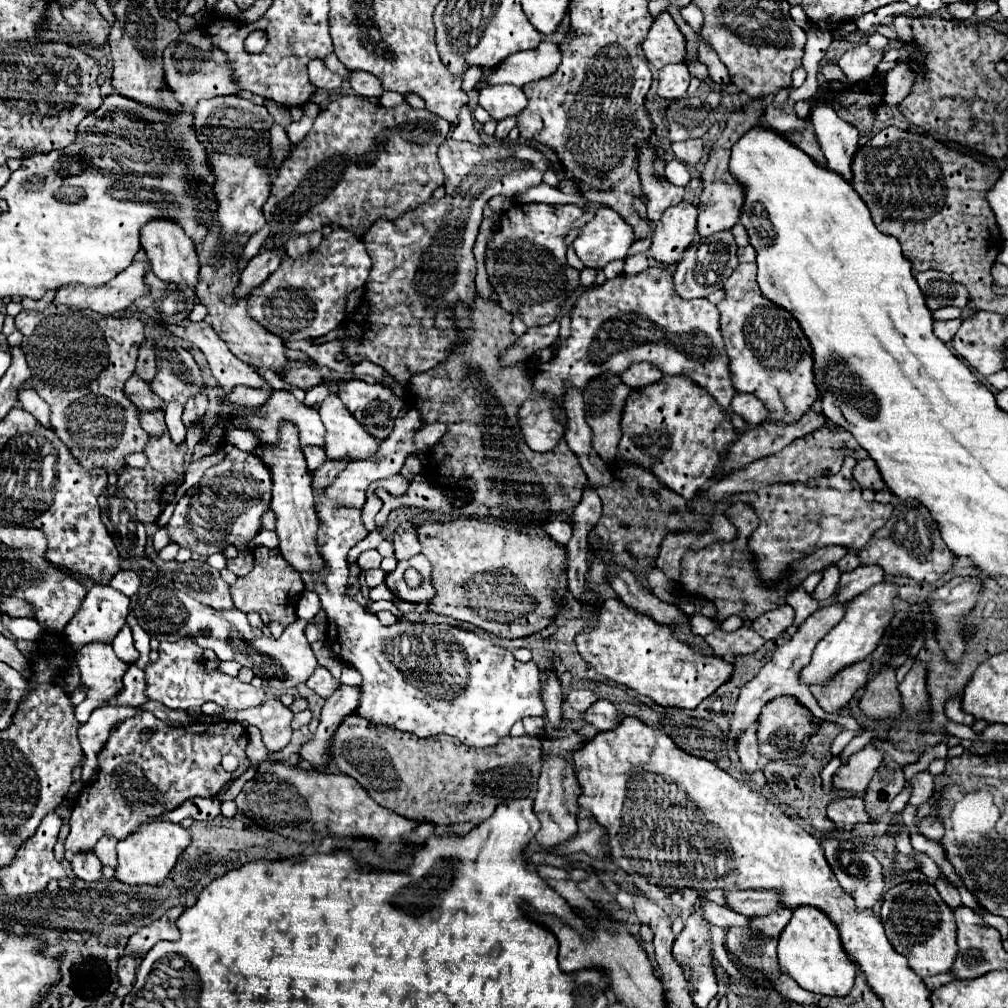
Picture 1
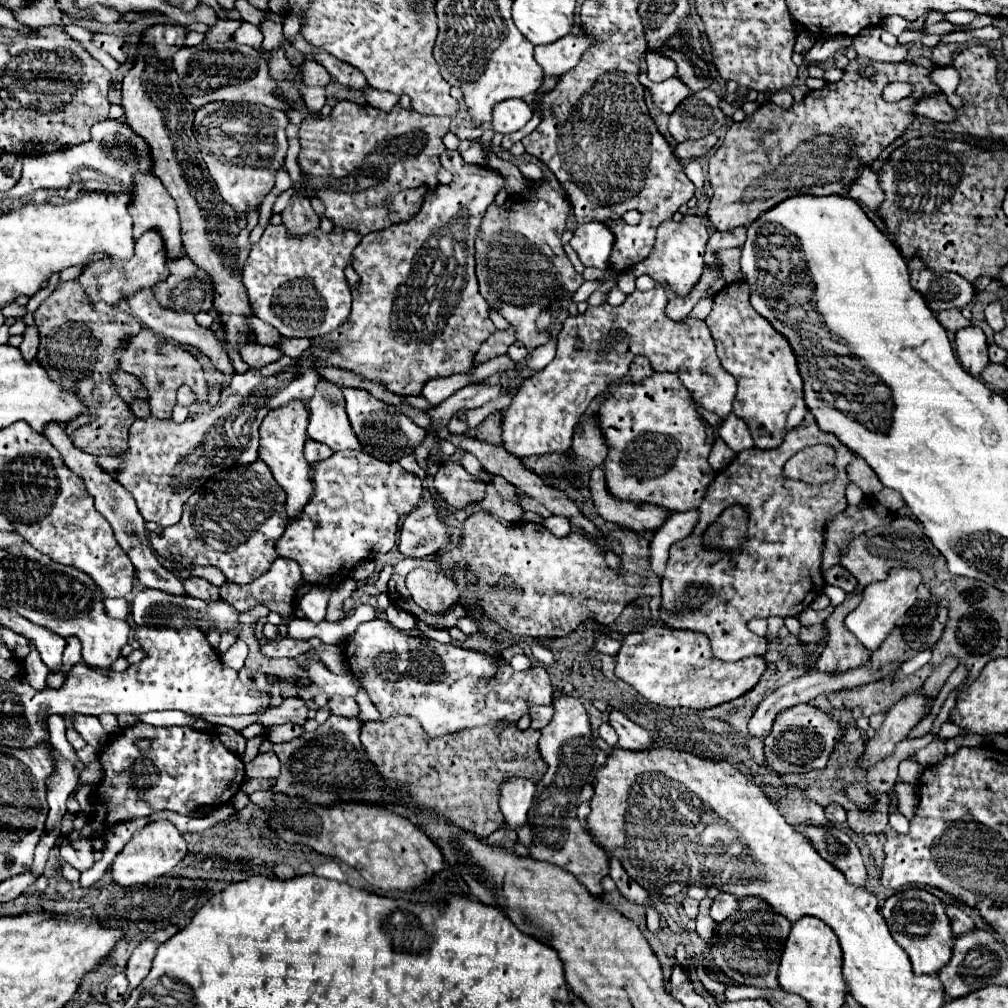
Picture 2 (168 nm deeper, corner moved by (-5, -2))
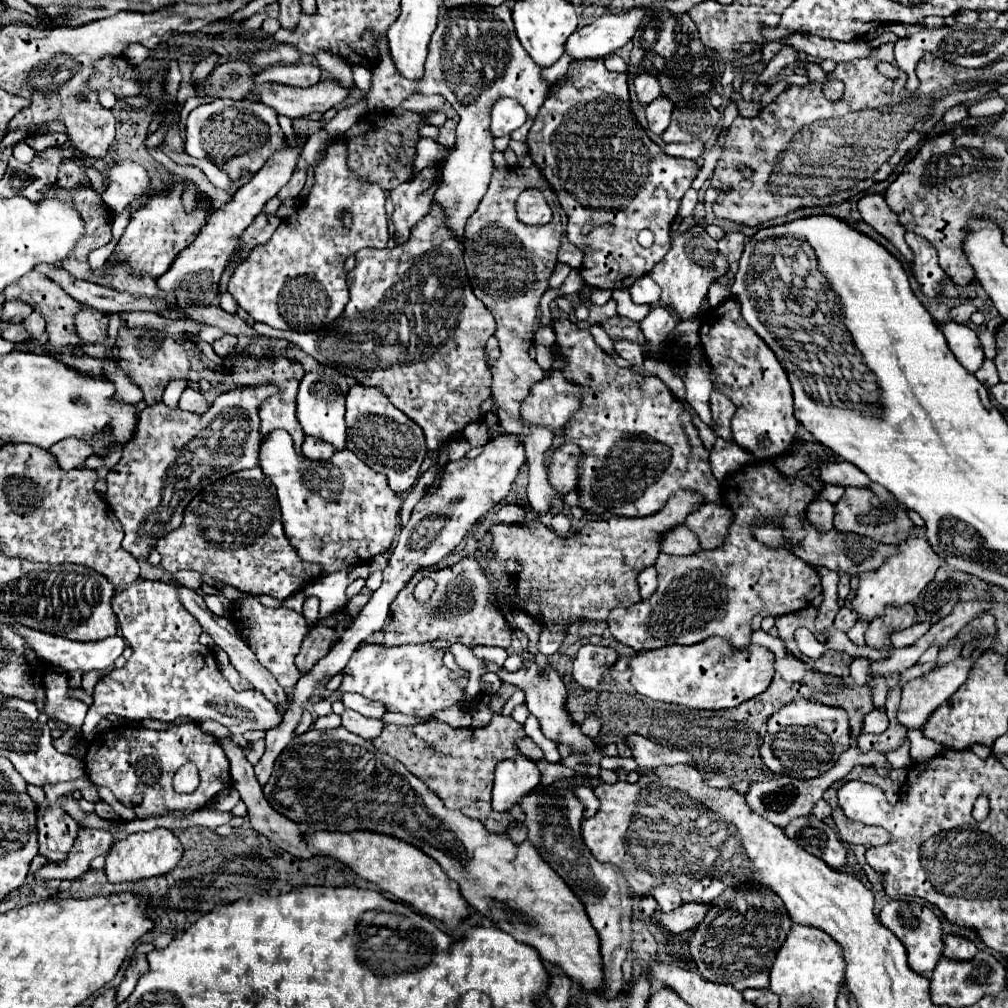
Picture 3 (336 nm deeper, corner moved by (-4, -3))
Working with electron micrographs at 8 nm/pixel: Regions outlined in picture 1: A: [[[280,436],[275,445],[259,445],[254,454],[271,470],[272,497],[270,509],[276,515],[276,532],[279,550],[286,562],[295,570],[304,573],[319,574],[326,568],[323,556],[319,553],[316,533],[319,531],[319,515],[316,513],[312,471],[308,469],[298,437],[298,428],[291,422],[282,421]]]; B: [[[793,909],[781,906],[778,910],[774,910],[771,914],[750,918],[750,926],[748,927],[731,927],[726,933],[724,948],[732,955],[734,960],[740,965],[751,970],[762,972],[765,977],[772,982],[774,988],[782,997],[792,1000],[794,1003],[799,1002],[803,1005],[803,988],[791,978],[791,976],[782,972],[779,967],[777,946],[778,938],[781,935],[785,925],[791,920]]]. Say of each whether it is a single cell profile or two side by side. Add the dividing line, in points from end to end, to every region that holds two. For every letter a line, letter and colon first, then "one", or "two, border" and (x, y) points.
A: one
B: one

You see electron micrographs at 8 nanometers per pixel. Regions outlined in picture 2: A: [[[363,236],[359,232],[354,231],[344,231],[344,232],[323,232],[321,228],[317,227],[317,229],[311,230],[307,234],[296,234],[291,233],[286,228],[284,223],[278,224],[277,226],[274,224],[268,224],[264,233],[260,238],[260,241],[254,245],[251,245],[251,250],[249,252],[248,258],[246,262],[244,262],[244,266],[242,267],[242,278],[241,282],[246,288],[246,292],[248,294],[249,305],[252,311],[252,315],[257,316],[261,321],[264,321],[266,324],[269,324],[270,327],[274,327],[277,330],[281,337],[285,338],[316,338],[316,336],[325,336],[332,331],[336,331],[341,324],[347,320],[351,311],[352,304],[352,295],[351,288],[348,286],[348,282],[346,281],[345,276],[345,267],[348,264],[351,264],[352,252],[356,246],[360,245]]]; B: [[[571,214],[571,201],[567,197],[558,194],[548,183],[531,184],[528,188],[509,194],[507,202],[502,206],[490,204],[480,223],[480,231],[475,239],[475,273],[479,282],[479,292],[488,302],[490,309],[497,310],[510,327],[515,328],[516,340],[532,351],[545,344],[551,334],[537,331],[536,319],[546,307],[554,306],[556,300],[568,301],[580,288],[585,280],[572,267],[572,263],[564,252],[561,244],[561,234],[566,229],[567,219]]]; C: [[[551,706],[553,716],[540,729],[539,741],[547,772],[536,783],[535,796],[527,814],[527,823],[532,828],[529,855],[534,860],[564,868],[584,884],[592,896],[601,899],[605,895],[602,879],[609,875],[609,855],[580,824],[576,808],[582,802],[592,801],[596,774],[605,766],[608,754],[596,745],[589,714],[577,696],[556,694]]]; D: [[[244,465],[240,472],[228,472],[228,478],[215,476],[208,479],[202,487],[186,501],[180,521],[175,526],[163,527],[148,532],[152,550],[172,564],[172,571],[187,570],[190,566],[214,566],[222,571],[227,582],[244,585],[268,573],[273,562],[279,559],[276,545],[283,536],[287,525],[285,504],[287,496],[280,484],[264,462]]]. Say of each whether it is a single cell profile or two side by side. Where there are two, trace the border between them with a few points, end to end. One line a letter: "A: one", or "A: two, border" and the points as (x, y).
A: one
B: one
C: one
D: one

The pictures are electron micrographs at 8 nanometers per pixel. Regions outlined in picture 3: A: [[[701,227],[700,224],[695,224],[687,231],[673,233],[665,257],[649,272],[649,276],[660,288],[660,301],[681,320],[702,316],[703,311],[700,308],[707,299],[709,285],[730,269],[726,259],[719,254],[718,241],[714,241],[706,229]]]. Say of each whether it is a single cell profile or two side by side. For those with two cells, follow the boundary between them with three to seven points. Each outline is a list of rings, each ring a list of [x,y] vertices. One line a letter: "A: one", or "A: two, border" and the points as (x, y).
A: one

